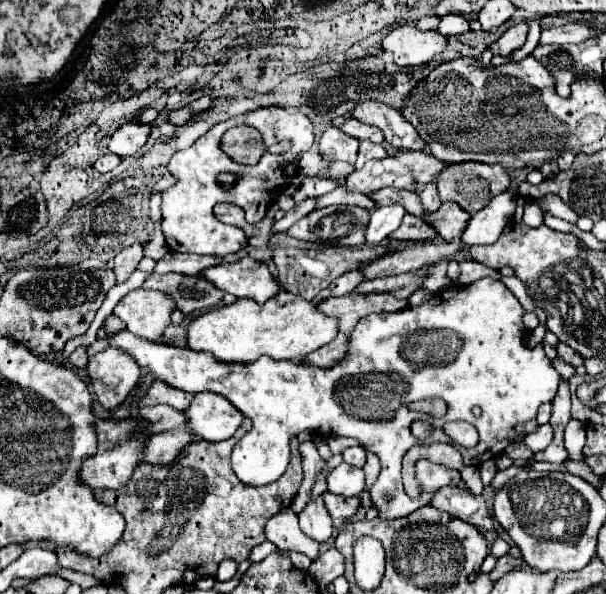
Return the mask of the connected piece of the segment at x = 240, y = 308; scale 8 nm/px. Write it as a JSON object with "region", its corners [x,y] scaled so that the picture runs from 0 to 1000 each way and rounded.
{"region":[[[464,488],[454,502],[434,512],[394,502],[391,508],[365,519],[351,519],[309,549],[309,586],[325,593],[348,593],[361,609],[417,609],[427,599],[450,606],[497,609],[507,596],[536,582],[556,566],[556,539],[530,529],[517,508],[490,502],[474,488]]]}

